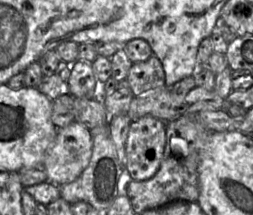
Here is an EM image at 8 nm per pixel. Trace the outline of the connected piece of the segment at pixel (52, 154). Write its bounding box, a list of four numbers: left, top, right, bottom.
[43,120,93,186]

